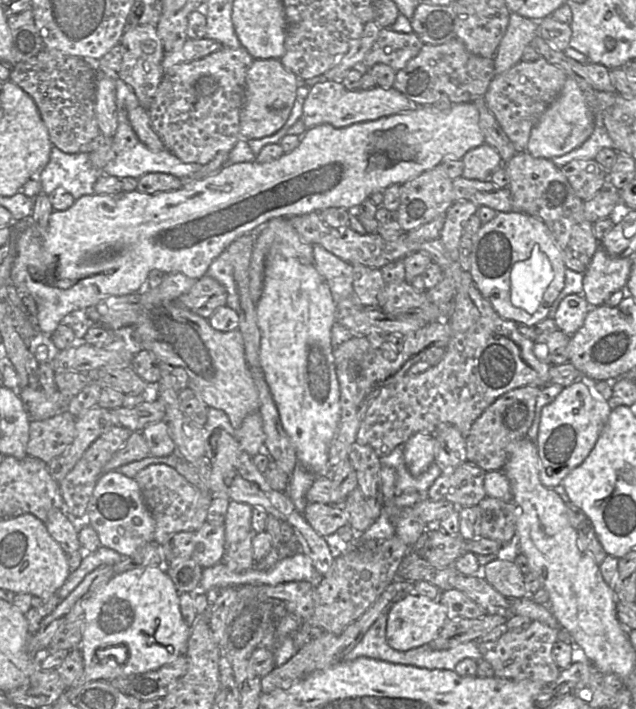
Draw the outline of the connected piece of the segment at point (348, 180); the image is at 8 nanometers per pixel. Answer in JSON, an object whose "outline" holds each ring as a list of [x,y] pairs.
{"outline":[[[473,102],[453,104],[447,111],[439,111],[432,106],[415,106],[408,111],[384,116],[376,120],[354,123],[342,128],[336,128],[331,124],[313,126],[307,128],[307,131],[302,135],[300,144],[293,151],[284,153],[273,161],[265,163],[256,161],[227,163],[217,172],[197,181],[189,181],[179,190],[155,194],[134,190],[130,192],[122,191],[114,195],[84,195],[75,200],[73,205],[67,210],[54,210],[51,213],[44,236],[40,235],[34,226],[32,215],[18,222],[12,222],[11,228],[15,229],[18,234],[15,236],[17,255],[11,269],[11,282],[20,293],[30,295],[35,300],[37,306],[37,329],[42,334],[51,336],[59,324],[70,321],[72,318],[76,318],[75,316],[81,316],[87,308],[94,307],[100,301],[110,296],[124,296],[140,292],[145,287],[149,273],[152,270],[160,270],[163,273],[182,273],[189,278],[198,280],[206,275],[212,261],[227,249],[234,240],[246,233],[255,233],[260,226],[271,219],[305,215],[330,207],[342,207],[352,213],[372,193],[378,190],[385,190],[392,184],[402,185],[422,172],[441,164],[444,160],[461,159],[470,149],[484,143],[484,136],[479,127],[479,112]]]}

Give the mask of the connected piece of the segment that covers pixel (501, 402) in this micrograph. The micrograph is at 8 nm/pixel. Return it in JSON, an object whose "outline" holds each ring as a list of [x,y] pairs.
{"outline":[[[522,386],[504,393],[491,403],[474,421],[466,435],[467,461],[486,472],[502,470],[507,460],[508,444],[528,435],[540,390],[536,386]]]}

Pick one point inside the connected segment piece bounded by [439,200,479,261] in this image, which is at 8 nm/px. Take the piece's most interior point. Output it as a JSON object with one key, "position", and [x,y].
{"position":[457,215]}

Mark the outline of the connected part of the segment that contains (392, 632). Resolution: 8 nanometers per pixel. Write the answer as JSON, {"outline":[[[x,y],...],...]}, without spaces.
{"outline":[[[412,593],[394,604],[388,611],[386,639],[398,651],[409,651],[430,643],[447,620],[447,608],[439,600]]]}

